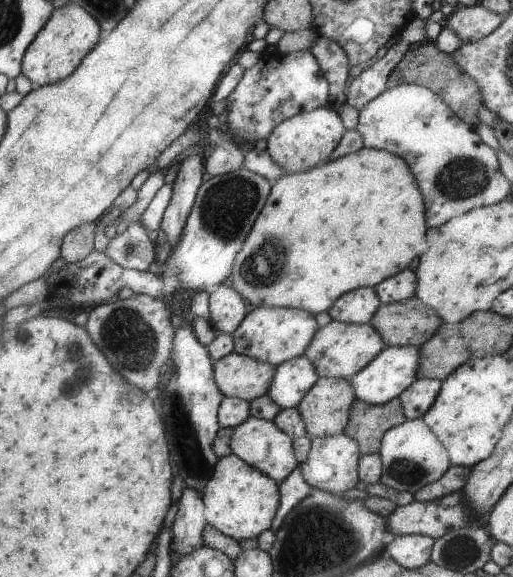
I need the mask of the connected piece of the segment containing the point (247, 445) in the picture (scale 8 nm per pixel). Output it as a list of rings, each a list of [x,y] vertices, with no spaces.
[[[250,416],[233,433],[231,446],[233,453],[246,460],[251,466],[263,471],[279,484],[284,482],[300,465],[294,451],[294,438],[282,431],[274,420],[258,419]]]

